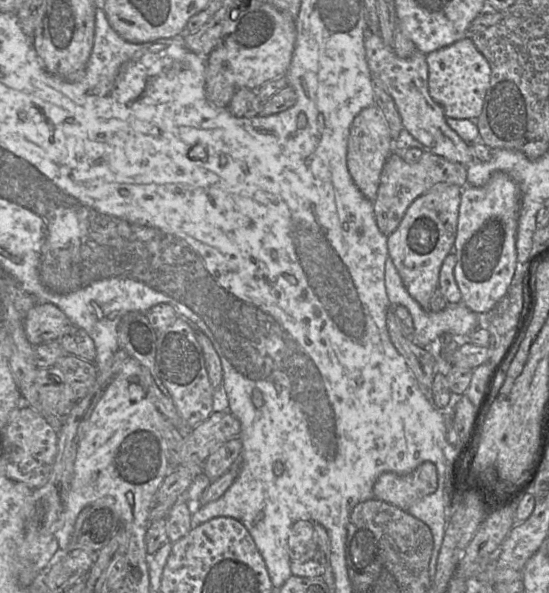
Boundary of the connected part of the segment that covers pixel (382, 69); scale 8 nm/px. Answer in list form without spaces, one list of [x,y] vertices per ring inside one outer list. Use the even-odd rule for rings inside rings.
[[[368,27],[364,46],[371,78],[374,83],[380,83],[394,100],[403,128],[433,154],[466,167],[480,162],[476,160],[471,145],[447,124],[442,107],[430,96],[426,54],[416,50],[410,57],[400,58],[391,46],[384,43],[380,34],[372,33]]]

